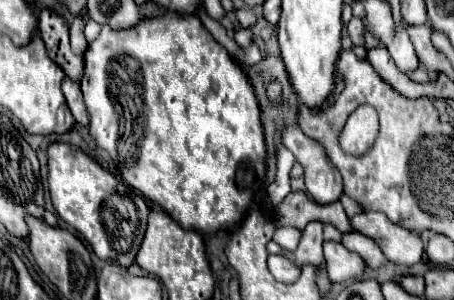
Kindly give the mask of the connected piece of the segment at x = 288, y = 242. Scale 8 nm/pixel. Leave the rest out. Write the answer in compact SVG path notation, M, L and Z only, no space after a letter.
M276 228L276 234L274 234L274 242L278 242L282 248L286 250L296 250L298 242L300 242L300 230L296 228Z

